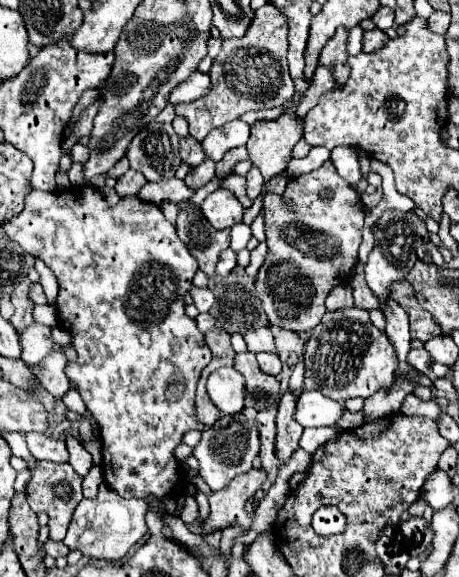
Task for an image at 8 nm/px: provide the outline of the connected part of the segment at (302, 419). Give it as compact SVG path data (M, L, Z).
M303 392L295 406L295 420L305 426L335 426L341 418L343 406L335 400L325 398L321 392Z

